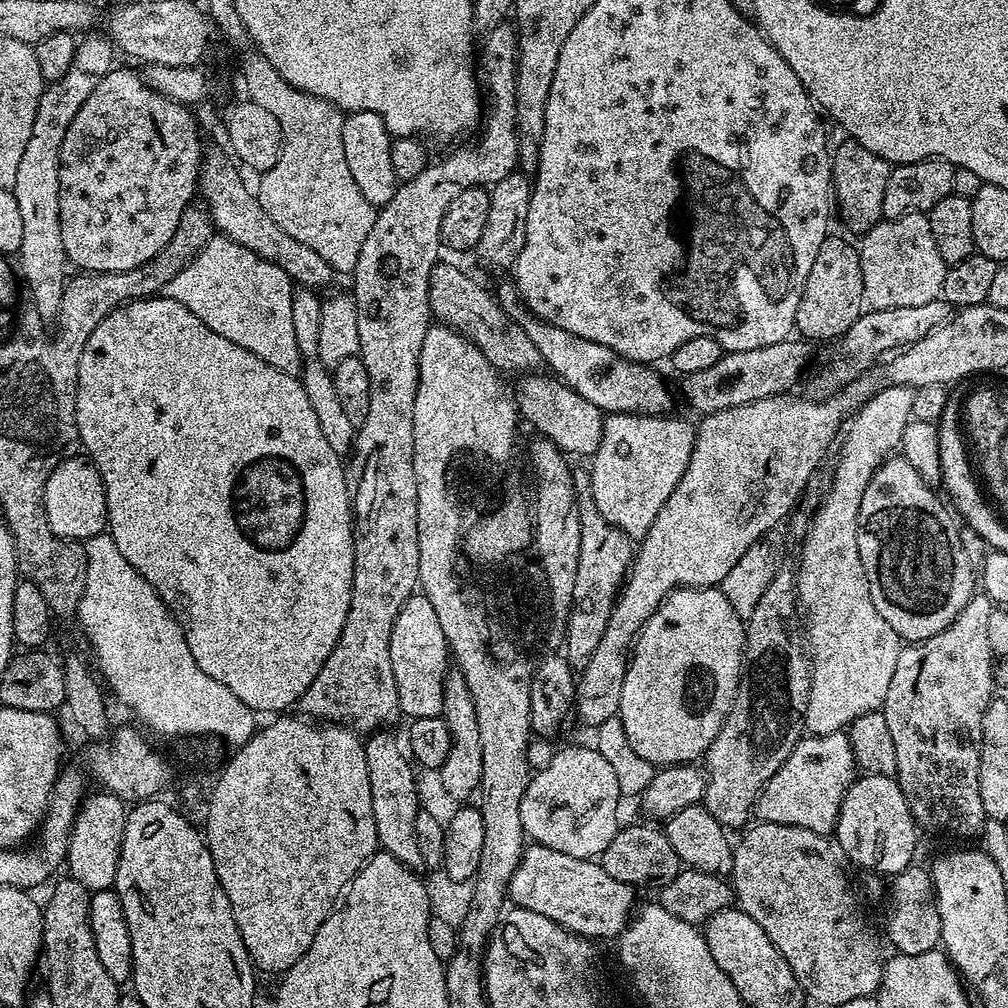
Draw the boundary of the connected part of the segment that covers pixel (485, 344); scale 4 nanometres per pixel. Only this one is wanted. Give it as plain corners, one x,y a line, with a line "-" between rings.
441,262
434,266
430,282
430,306
432,315
441,324
455,328
470,342
474,342
491,364
501,373
520,372
532,374
541,367
542,361
534,342
499,302
472,276
467,276
456,264

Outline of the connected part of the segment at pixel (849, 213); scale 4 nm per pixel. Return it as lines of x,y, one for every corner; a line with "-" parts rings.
844,138
837,148
835,145
832,152
832,195
835,207
840,207
844,224
850,231
863,234
880,223
884,214
882,197
886,194
886,182
890,182
892,170
893,165
866,150
866,146
857,140

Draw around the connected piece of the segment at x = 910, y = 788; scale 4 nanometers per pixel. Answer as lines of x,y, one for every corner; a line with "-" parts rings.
983,594
973,595
970,602
950,622
946,630
934,634
934,638
926,638
909,643
901,647
898,654
898,666
894,666
894,678
890,678
890,690
886,690
884,707
882,709
886,718
886,726
890,730
890,735
894,738
894,751
898,758
895,779
900,784
902,794
906,794
906,802
912,811
912,817
916,819
917,825
929,828
932,832
941,832
944,836
957,836
957,841
968,842
971,836
979,837
984,831
986,817
982,810
982,798
978,794
978,762
980,761
980,751
982,750
982,716
986,714
986,706
994,698
994,681
992,679
992,670
994,667
994,657
990,650
990,641
988,641
988,624
990,614
994,605
989,596

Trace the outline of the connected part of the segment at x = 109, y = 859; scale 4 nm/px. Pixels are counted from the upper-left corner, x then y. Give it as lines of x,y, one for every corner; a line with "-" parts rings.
94,792
85,795
80,805
80,812
68,838
66,861
67,871
72,871
69,872
71,879
82,882
82,886
86,886
91,893
103,892
115,885
124,827
128,821
125,801
119,800
112,792

